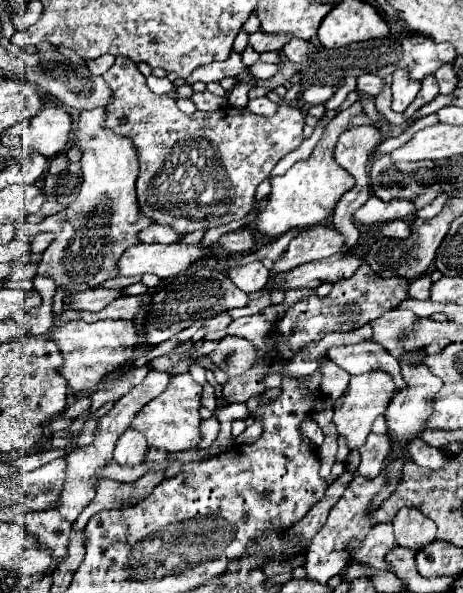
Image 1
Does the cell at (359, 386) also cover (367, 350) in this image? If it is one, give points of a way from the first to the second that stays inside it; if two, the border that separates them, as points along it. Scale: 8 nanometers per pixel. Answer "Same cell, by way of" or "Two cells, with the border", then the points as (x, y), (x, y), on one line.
Two cells, with the border (351, 376), (363, 375), (371, 370), (384, 370), (385, 372), (392, 374), (393, 382), (396, 384), (398, 391)

